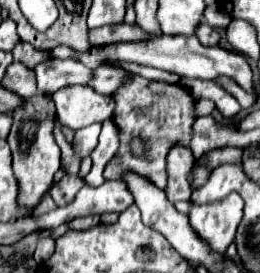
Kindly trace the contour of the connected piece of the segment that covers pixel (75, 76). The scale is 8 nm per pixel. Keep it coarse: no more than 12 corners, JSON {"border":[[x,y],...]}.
{"border":[[49,58],[33,72],[47,96],[87,84],[91,70],[73,60]]}

